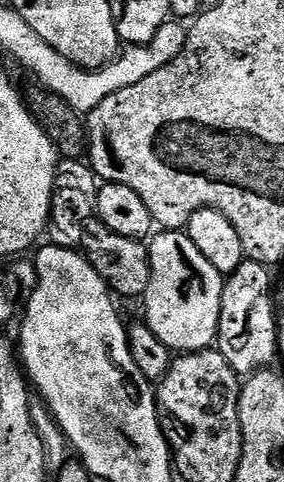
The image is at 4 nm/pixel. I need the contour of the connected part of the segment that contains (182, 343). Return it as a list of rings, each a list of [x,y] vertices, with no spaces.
[[[159,230],[149,240],[148,246],[150,280],[144,296],[146,326],[174,353],[213,348],[218,338],[224,277],[216,265],[212,265],[212,261],[208,261],[208,257],[196,249],[189,234],[181,230]]]

